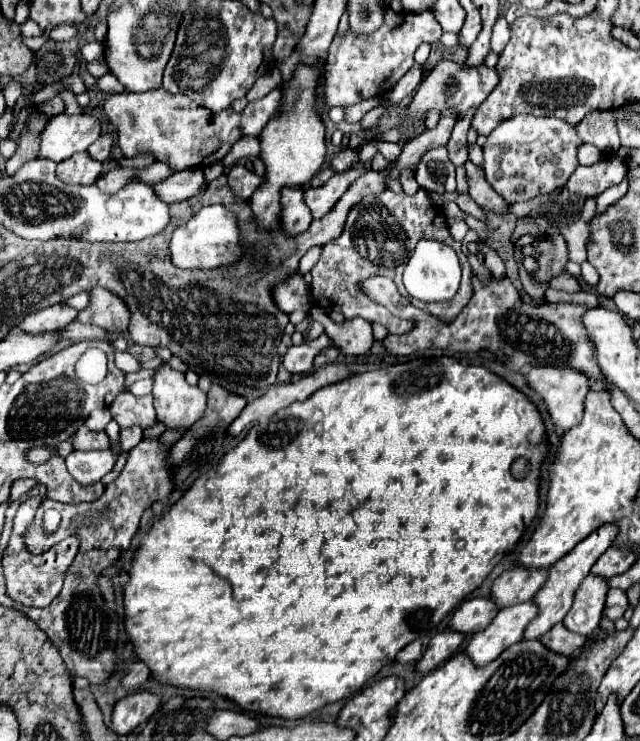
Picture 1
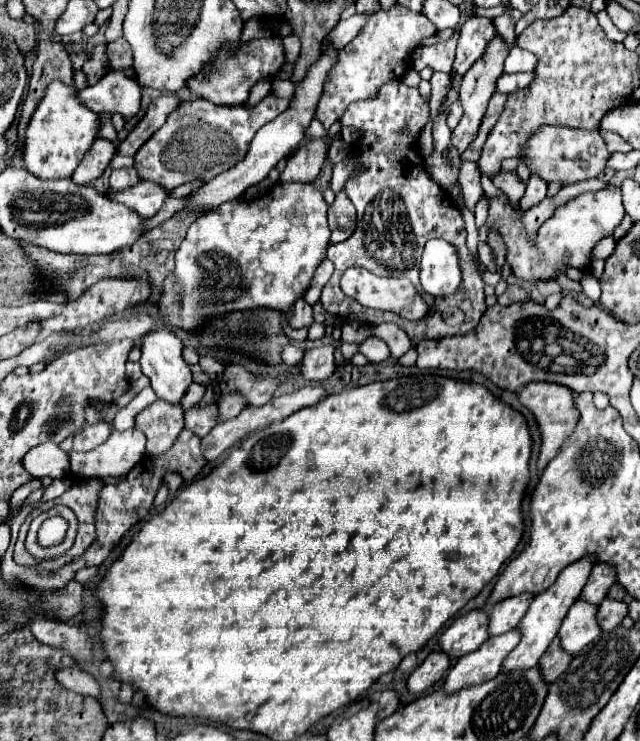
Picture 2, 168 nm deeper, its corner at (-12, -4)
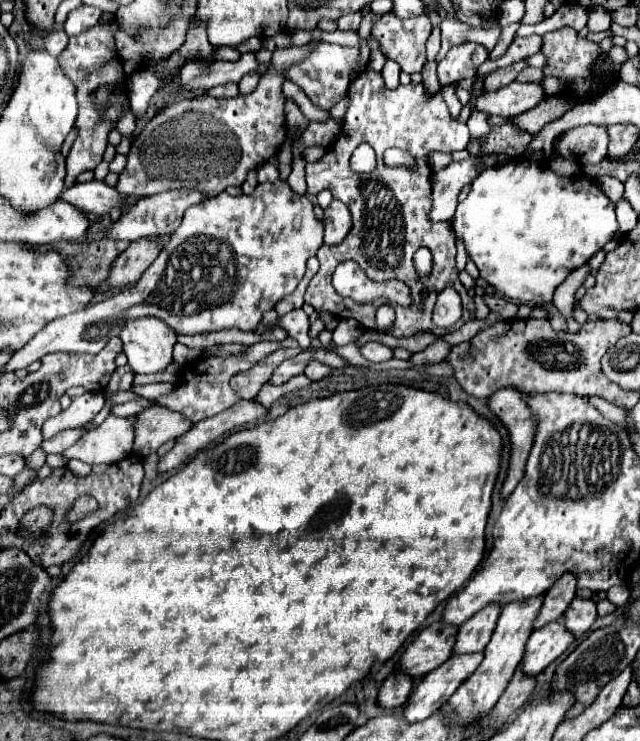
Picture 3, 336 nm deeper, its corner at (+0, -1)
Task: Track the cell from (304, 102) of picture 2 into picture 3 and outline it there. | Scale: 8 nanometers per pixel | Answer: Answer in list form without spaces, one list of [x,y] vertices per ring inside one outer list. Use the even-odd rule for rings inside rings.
[[[166,190],[166,192],[160,192],[152,198],[140,198],[136,206],[132,206],[128,212],[124,212],[122,218],[110,226],[106,236],[116,238],[116,240],[134,242],[144,236],[172,234],[180,226],[184,210],[190,208],[192,204],[200,204],[204,200],[208,200],[208,198],[204,198],[204,194],[200,194],[200,190]]]

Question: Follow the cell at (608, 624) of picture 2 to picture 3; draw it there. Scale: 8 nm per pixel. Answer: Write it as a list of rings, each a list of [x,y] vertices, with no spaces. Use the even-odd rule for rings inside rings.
[[[576,596],[564,614],[564,624],[576,638],[580,638],[584,632],[590,630],[596,618],[598,618],[596,602],[592,598],[588,600],[588,598]]]

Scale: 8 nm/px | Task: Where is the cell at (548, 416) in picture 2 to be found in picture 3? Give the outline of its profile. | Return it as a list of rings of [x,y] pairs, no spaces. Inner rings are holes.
[[[512,386],[498,390],[488,400],[488,406],[510,432],[510,442],[512,442],[510,470],[502,486],[502,498],[508,498],[512,490],[518,486],[520,478],[524,476],[524,466],[536,436],[536,418],[532,418],[532,412],[528,412],[524,394],[520,394],[520,390],[512,390]]]

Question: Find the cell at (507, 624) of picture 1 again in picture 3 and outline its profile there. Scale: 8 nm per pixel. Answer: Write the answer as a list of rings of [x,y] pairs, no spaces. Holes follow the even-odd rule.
[[[482,652],[454,654],[448,658],[448,662],[428,672],[416,686],[416,692],[410,696],[410,704],[404,712],[408,722],[420,722],[444,706],[454,690],[472,674],[472,670],[480,666],[482,658]]]

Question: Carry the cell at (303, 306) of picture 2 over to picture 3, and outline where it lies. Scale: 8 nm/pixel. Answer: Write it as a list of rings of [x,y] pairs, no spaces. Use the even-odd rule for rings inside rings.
[[[302,308],[298,310],[292,310],[284,316],[278,318],[278,324],[282,330],[288,332],[288,336],[296,338],[300,348],[308,348],[310,346],[310,336],[308,336],[308,328],[310,328],[310,322],[308,322],[308,316]]]

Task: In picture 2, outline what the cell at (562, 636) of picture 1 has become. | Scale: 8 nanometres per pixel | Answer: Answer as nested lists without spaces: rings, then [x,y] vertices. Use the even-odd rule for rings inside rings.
[[[554,639],[552,645],[546,649],[546,653],[544,653],[544,655],[540,657],[540,661],[538,661],[542,679],[544,679],[548,685],[554,683],[554,681],[562,675],[562,671],[570,665],[570,659],[572,659],[572,655],[564,653],[564,651],[560,649],[560,645],[558,645],[558,639]]]

